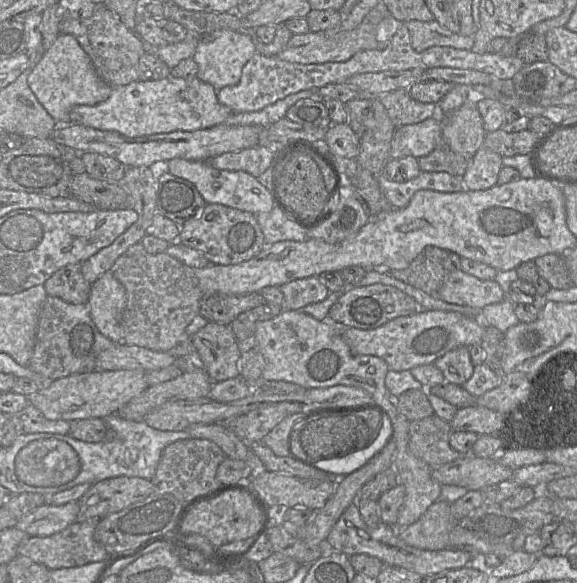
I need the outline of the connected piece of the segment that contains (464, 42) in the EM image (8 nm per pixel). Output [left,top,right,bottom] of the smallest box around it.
[404,19,474,52]

